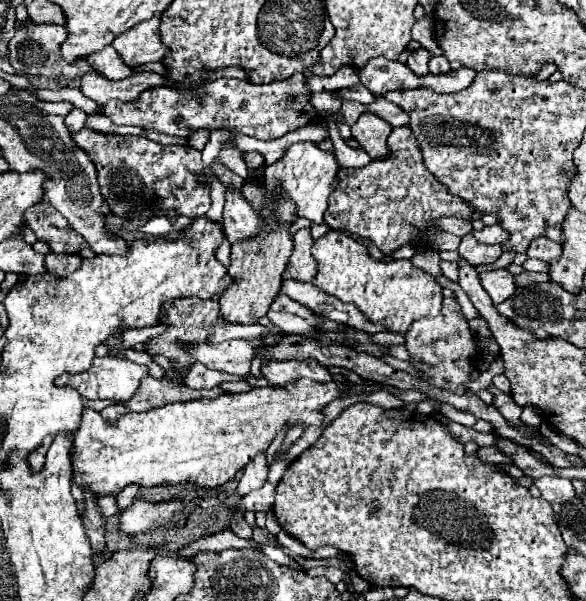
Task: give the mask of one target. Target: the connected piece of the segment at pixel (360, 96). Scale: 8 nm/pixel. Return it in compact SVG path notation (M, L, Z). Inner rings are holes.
M360 82L350 86L350 88L338 88L336 96L340 100L356 100L356 102L362 102L362 104L370 104L374 100L374 94L370 94L368 88L364 88Z

